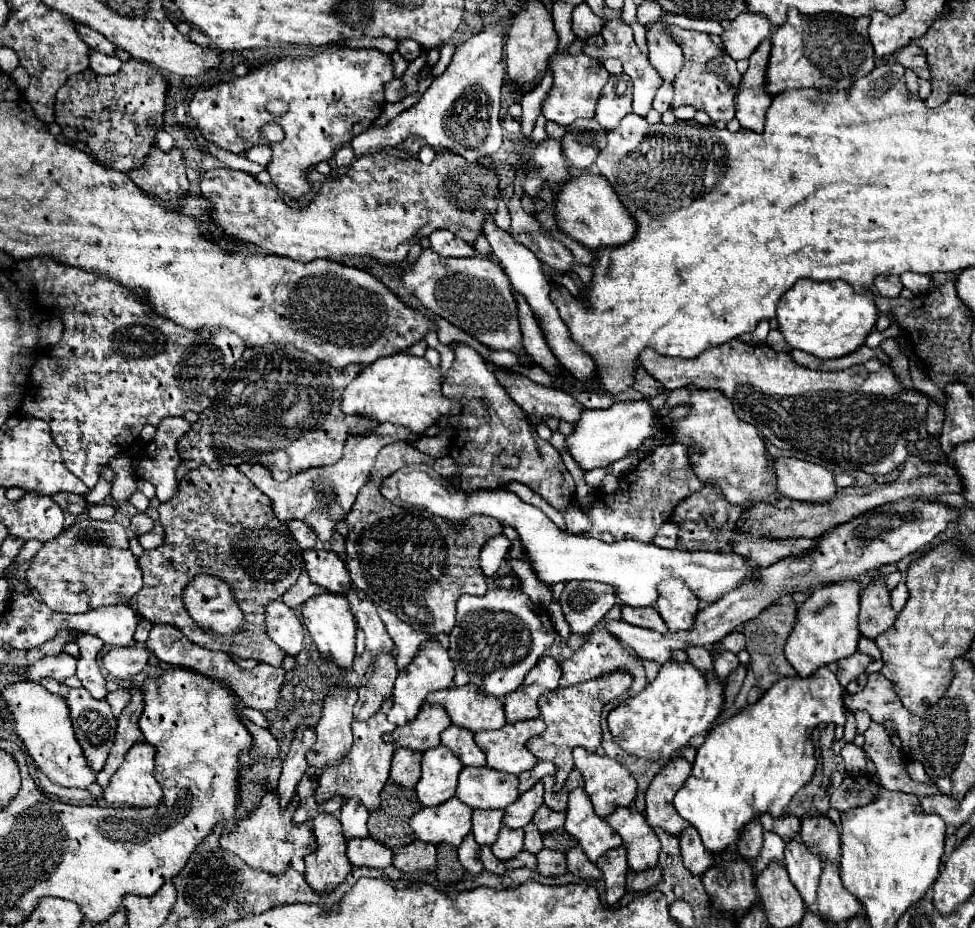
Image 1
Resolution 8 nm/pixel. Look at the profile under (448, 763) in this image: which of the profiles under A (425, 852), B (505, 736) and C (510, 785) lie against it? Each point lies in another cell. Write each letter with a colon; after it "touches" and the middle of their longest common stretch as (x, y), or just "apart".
A: apart
B: apart
C: touches (458, 780)

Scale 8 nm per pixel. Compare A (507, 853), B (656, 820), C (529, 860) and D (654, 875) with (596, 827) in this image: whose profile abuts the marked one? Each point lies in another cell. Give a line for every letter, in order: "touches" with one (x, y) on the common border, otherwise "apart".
A: apart
B: apart
C: apart
D: apart

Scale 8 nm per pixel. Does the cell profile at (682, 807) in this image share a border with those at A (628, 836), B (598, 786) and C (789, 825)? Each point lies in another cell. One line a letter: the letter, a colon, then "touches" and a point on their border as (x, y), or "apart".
A: apart
B: apart
C: touches (771, 814)

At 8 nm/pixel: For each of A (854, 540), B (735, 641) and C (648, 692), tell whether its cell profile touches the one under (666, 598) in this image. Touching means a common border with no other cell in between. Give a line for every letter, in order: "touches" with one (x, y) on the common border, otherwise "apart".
A: touches (687, 629)
B: apart
C: apart

